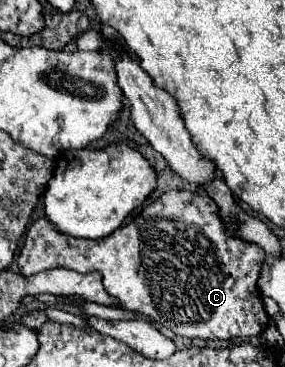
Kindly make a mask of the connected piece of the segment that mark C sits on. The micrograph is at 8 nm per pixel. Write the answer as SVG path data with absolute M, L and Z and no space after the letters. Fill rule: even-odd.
M168 191L162 197L158 197L156 201L152 201L148 207L144 207L144 211L130 221L128 225L122 225L118 231L114 231L112 235L108 235L106 239L74 239L74 237L66 237L66 235L58 235L54 231L54 227L46 221L46 217L40 217L36 223L30 225L30 229L26 231L24 237L24 245L18 257L18 267L22 275L34 275L46 269L54 269L54 267L64 267L64 269L72 269L78 273L90 273L90 271L98 271L102 275L102 283L104 289L108 291L108 295L112 295L114 299L118 299L118 307L124 311L132 311L132 313L142 313L146 317L150 317L154 323L170 329L174 335L178 337L198 337L198 339L236 339L236 337L256 337L258 333L262 333L268 327L268 313L260 301L260 291L258 291L258 275L260 275L260 267L264 261L264 251L262 247L258 247L256 243L248 243L242 239L230 239L226 235L226 231L222 229L222 223L218 219L218 207L216 203L202 191Z

